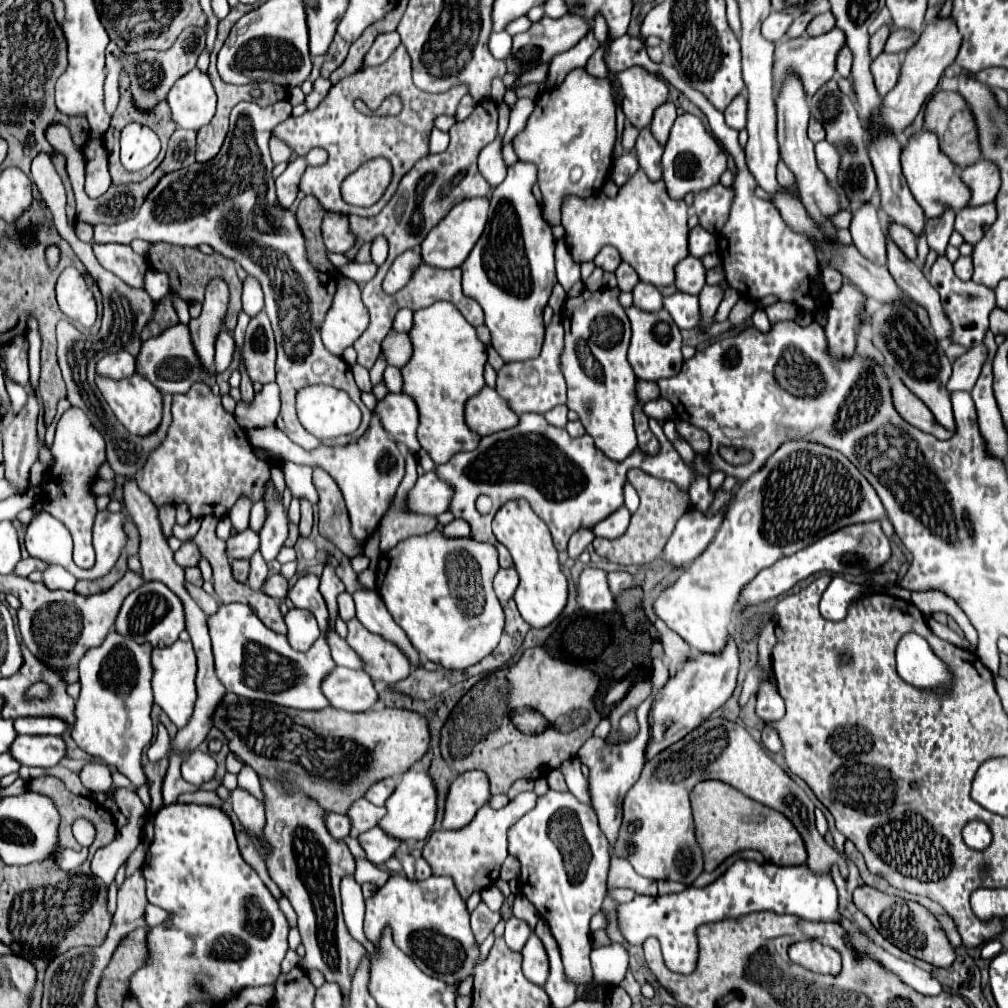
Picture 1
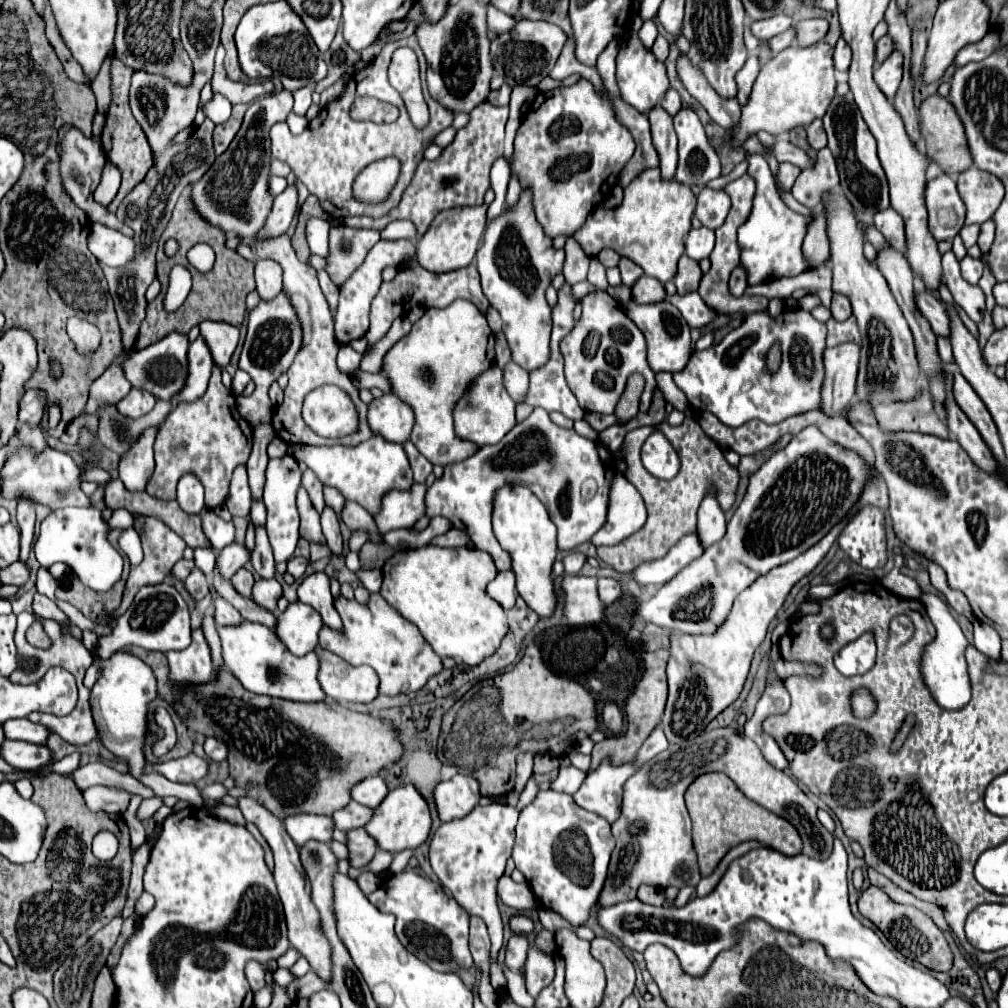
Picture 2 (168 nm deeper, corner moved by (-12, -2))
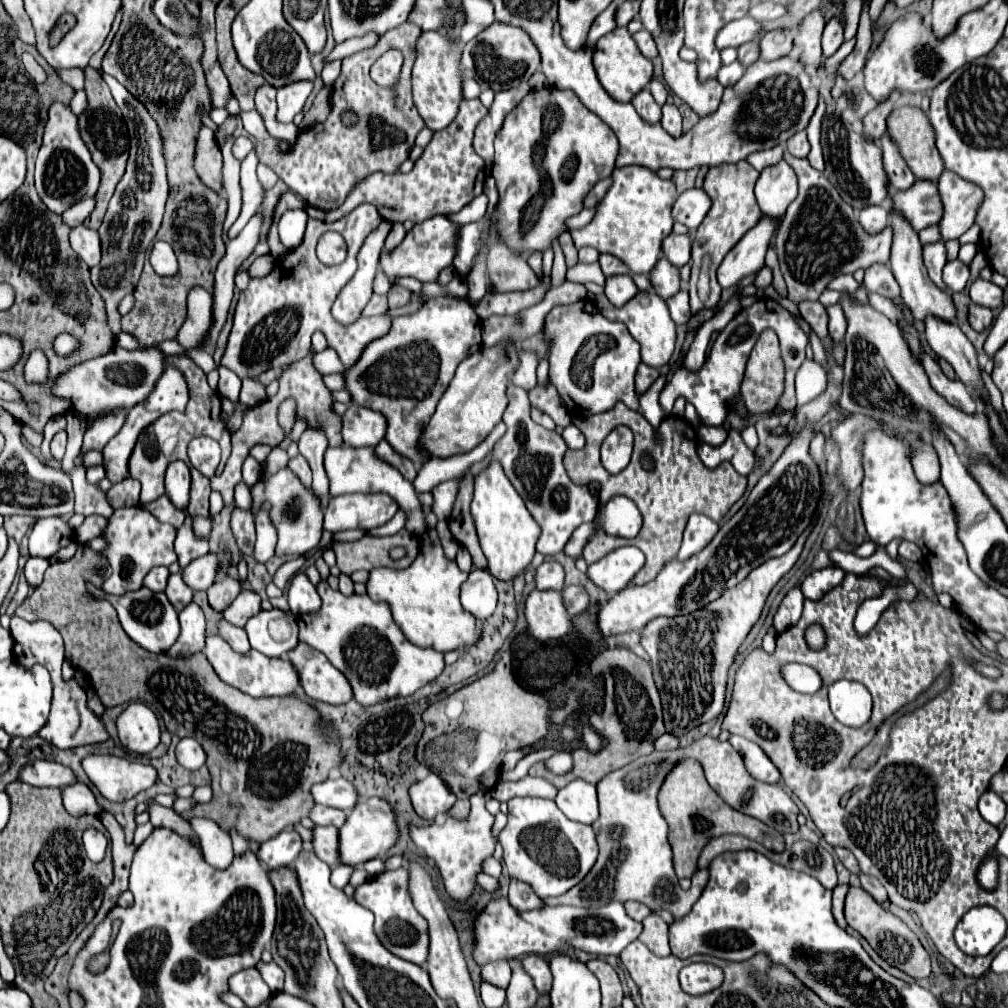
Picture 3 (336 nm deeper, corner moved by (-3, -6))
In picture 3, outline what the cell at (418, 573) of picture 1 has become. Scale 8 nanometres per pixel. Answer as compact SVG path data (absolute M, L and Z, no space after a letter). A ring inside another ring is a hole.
M424 546L406 570L372 570L366 588L374 602L386 602L390 606L394 622L412 644L448 652L460 648L462 644L470 646L478 640L476 618L462 608L458 598L460 586L466 578L468 574L462 572L456 562L446 560L442 546Z

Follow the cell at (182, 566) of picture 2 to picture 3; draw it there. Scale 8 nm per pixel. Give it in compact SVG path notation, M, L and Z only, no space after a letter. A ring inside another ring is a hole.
M164 566L152 568L144 578L144 586L150 588L152 592L162 592L162 588L166 586L166 576L168 576L168 568Z

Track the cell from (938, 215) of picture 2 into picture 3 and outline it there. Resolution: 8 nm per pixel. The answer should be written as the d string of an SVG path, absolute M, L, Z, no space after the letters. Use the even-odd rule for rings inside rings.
M916 180L916 184L908 190L894 192L890 196L890 208L898 212L910 226L920 232L930 224L938 224L938 216L942 214L942 202L938 200L938 190L932 182Z

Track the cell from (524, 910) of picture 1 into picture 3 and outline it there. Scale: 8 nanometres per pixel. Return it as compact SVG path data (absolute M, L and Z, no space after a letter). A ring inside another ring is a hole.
M524 956L520 962L522 968L528 972L528 976L534 980L538 994L550 994L552 972L548 968L548 960L544 956Z

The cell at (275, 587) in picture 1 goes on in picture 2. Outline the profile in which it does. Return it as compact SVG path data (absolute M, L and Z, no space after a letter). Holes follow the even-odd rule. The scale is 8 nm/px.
M275 578L257 580L253 586L253 600L271 612L277 612L277 602L281 596L283 596L283 588Z

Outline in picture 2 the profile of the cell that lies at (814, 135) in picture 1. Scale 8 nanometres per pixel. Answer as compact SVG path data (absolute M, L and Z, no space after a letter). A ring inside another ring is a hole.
M813 120L813 122L807 126L807 136L809 136L811 148L821 150L821 148L827 146L827 134L825 134L825 128L823 128L823 122L821 122L821 120Z

